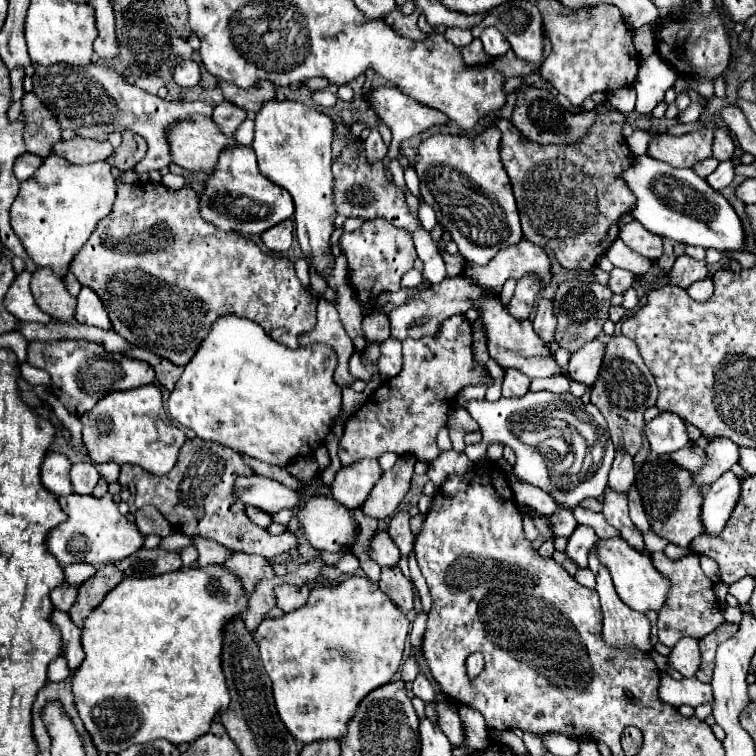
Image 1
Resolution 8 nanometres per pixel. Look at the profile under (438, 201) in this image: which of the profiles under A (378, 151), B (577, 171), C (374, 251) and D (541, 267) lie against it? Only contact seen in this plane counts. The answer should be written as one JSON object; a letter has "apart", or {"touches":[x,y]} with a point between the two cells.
{"A":"apart","B":{"touches":[510,180]},"C":"apart","D":{"touches":[495,254]}}

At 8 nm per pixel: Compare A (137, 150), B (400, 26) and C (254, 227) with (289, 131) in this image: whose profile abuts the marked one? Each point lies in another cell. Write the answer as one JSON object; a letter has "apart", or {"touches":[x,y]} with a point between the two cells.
{"A":"apart","B":"apart","C":{"touches":[274,181]}}

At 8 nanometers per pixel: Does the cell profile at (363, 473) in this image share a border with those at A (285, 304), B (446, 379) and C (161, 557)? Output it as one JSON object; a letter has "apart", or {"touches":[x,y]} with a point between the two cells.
{"A":"apart","B":{"touches":[360,459]},"C":"apart"}

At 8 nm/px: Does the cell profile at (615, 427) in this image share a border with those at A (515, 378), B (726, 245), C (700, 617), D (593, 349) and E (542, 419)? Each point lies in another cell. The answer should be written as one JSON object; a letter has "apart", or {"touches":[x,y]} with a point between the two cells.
{"A":"apart","B":"apart","C":"apart","D":{"touches":[601,365]},"E":{"touches":[606,424]}}

